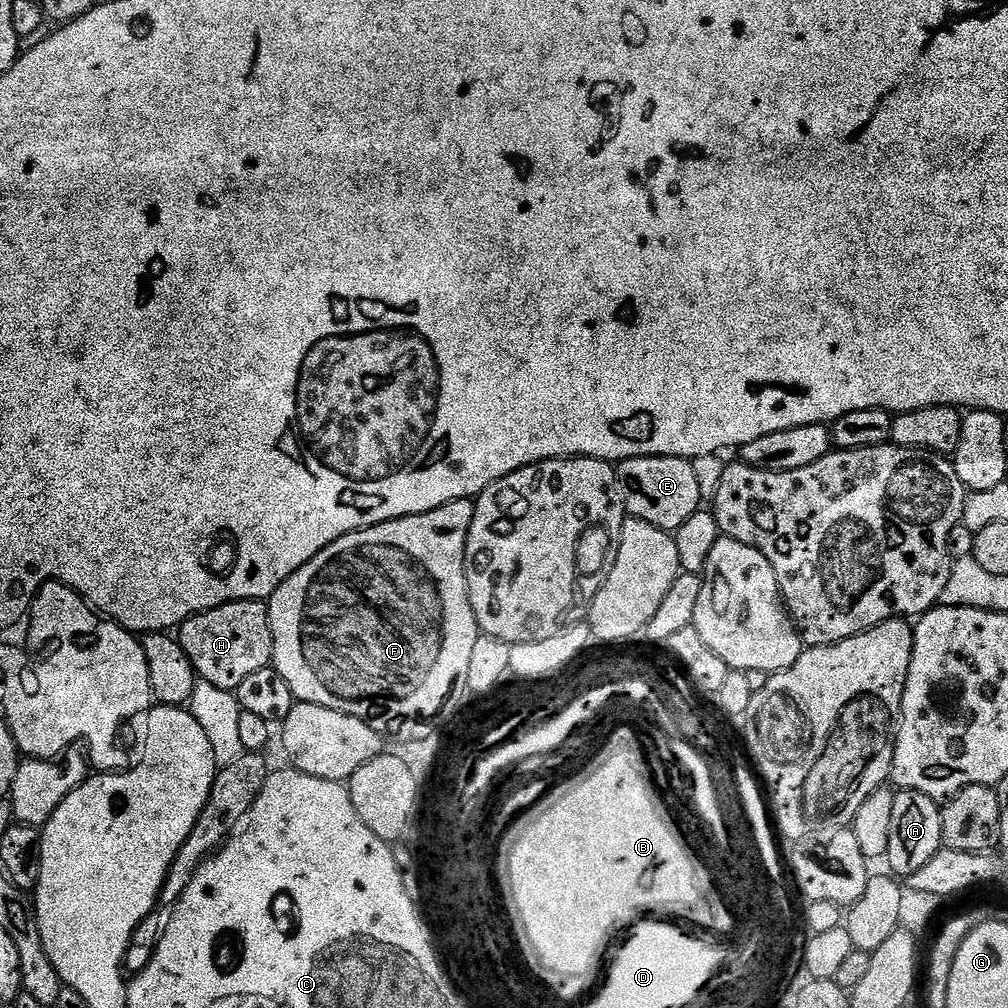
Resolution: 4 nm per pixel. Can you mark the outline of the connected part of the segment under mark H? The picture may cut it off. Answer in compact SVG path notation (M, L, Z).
M235 600L229 604L199 612L197 616L191 616L180 625L178 639L182 650L186 650L186 658L190 658L197 677L210 682L213 686L218 686L220 690L235 693L236 688L242 686L242 682L250 674L255 674L258 670L272 664L272 631L268 605L258 600Z

